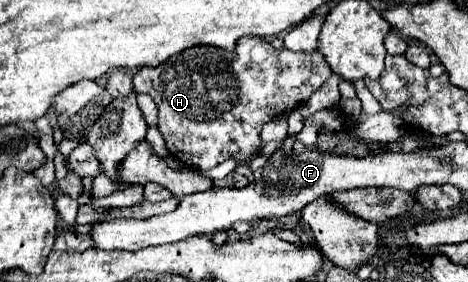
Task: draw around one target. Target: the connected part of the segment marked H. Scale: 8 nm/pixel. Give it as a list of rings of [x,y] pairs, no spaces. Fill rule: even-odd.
[[[241,37],[233,51],[215,49],[211,45],[197,45],[177,53],[157,67],[143,67],[133,75],[133,89],[147,93],[159,105],[159,125],[165,145],[177,161],[197,171],[209,171],[229,157],[247,161],[261,149],[261,127],[281,113],[289,113],[307,101],[327,79],[331,67],[319,51],[293,53],[287,47],[275,49],[267,39]]]

